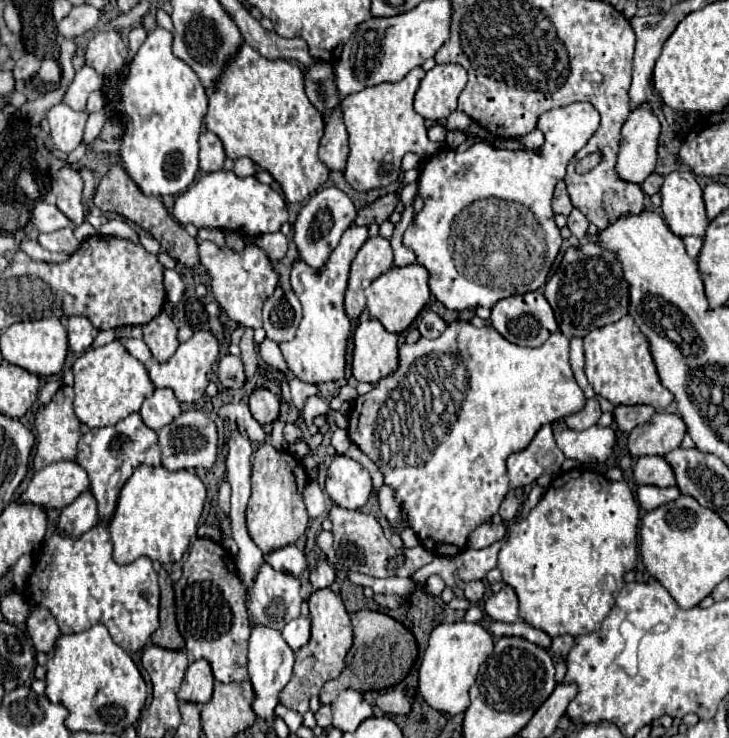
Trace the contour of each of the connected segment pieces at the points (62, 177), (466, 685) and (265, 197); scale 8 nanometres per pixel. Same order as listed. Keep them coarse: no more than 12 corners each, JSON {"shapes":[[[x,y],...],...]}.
{"shapes":[[[59,169],[53,179],[57,207],[83,223],[83,183],[77,171]],[[441,623],[419,667],[437,711],[469,707],[493,651],[479,623]],[[201,175],[169,213],[239,235],[275,233],[285,199],[255,177]]]}

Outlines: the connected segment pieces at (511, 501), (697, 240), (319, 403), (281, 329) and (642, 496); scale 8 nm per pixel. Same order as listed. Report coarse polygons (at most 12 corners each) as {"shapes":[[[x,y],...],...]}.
{"shapes":[[[505,497],[499,507],[503,521],[511,521],[519,513],[519,501]],[[683,237],[687,253],[697,259],[703,247],[701,237]],[[307,397],[303,417],[312,436],[319,431],[313,424],[317,415],[327,413],[321,397]],[[277,287],[263,305],[263,329],[283,343],[295,337],[301,303]],[[677,485],[637,489],[639,505],[653,511],[681,497]]]}

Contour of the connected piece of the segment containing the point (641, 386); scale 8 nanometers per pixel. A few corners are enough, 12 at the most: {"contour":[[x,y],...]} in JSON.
{"contour":[[631,315],[585,335],[585,375],[613,405],[663,411],[649,341]]}

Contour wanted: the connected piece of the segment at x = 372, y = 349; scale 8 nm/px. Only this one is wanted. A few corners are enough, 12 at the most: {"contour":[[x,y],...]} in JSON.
{"contour":[[377,319],[353,333],[353,377],[377,383],[399,365],[399,337]]}

